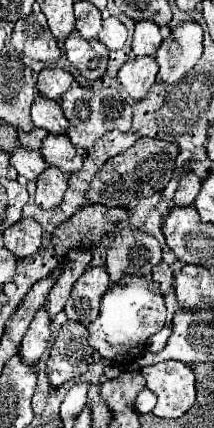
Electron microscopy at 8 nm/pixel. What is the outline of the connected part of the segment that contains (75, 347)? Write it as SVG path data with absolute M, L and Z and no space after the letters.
M69 320L61 326L49 360L47 360L47 376L53 386L61 386L67 380L79 378L89 368L89 356L93 348L87 344L87 328L79 322Z

